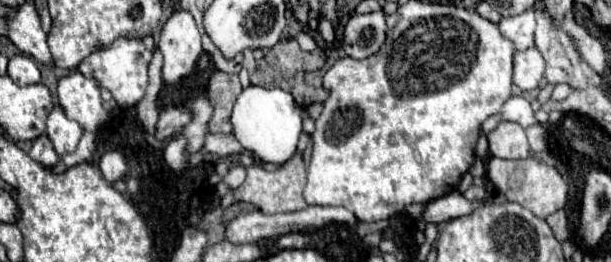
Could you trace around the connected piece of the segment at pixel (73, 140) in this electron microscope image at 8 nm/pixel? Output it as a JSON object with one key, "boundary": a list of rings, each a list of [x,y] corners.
{"boundary":[[[55,105],[55,109],[49,113],[47,117],[47,137],[51,139],[55,151],[59,157],[73,153],[79,145],[83,131],[79,127],[79,123],[69,121],[63,113],[63,109],[59,105]]]}

